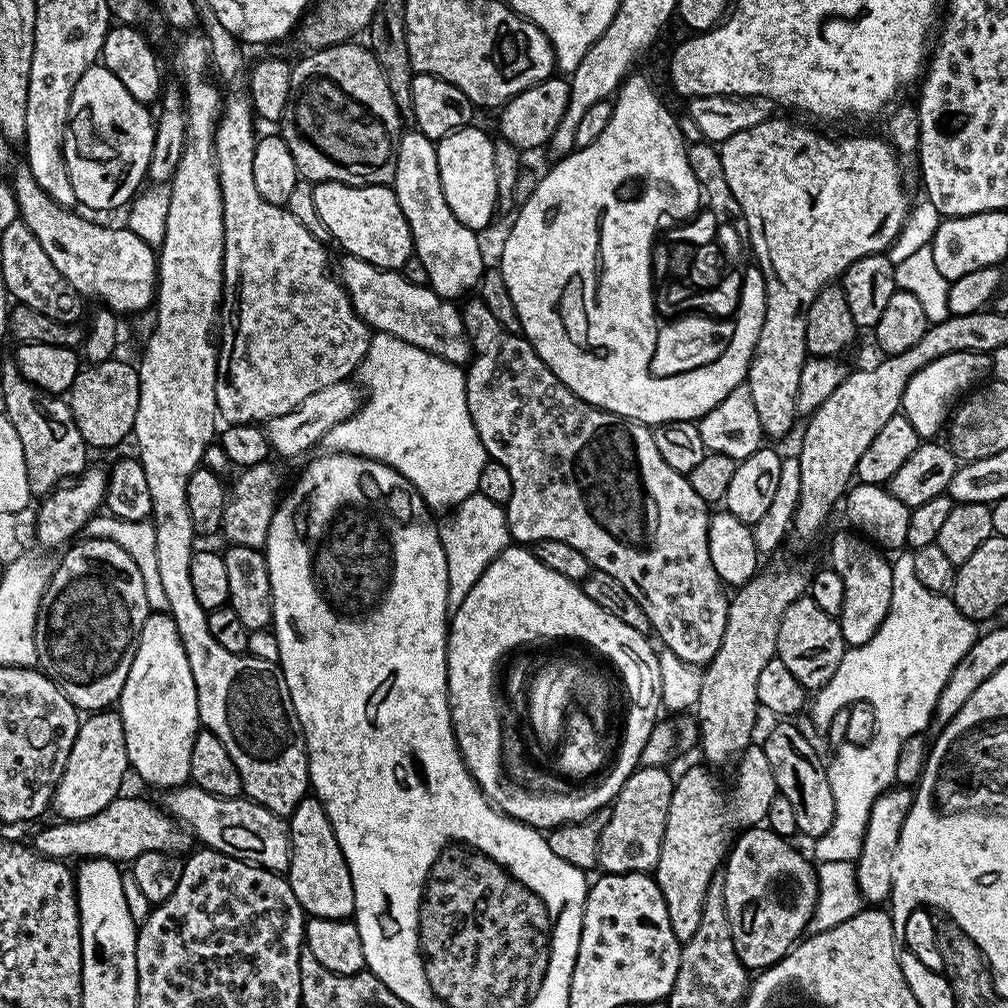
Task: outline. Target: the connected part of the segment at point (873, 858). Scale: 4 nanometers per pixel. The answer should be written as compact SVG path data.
M892 786L887 791L881 793L873 803L873 808L870 810L869 821L866 822L865 834L862 838L861 854L854 861L856 867L857 886L860 890L863 899L869 905L876 906L881 902L887 901L892 895L892 871L894 870L894 854L898 850L898 838L902 830L902 822L906 818L906 814L912 805L913 789L908 786Z

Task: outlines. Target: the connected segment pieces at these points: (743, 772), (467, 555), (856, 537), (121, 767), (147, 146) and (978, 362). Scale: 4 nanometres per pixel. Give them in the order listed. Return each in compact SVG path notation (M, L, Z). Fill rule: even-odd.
M749 746L738 757L734 764L736 781L728 793L720 789L719 782L707 772L709 771L707 767L704 768L688 768L681 776L675 777L670 810L666 814L666 834L662 838L662 850L654 869L656 885L662 890L662 898L670 914L670 930L674 930L674 934L681 942L694 938L694 930L698 930L698 922L702 922L702 906L706 890L710 882L717 879L734 837L743 829L763 825L768 819L770 802L774 802L774 798L778 795L774 774L770 770L770 762L766 762L763 747Z
M475 492L461 504L447 513L439 525L442 550L446 554L446 582L448 583L448 602L453 609L466 602L466 594L474 590L474 582L482 578L486 566L510 546L508 534L508 513L505 505L490 502L481 492Z
M847 531L833 534L832 545L828 548L828 556L832 559L829 560L831 568L838 574L838 578L842 578L842 586L846 586L846 595L842 601L842 610L838 617L842 638L845 645L857 648L870 642L870 638L874 638L878 626L882 626L882 622L890 610L890 594L894 594L894 574L889 557L884 557L885 553L871 539L865 538L855 531Z
M101 710L85 715L80 721L80 729L74 738L74 746L70 750L70 758L66 758L66 770L62 770L62 778L58 782L56 792L52 796L51 807L56 808L56 812L61 821L85 820L98 810L110 806L110 802L121 795L124 784L124 775L129 775L130 765L126 754L126 734L124 733L124 723L119 711Z
M93 66L86 70L86 74L82 74L82 78L78 78L78 86L74 86L74 98L70 98L70 114L68 115L68 128L64 131L64 157L66 158L66 170L70 174L70 186L74 186L74 194L76 195L77 205L85 204L88 208L93 208L96 212L108 212L111 208L123 209L141 191L142 185L145 183L148 167L150 166L150 150L154 150L154 134L156 133L156 125L154 116L152 116L145 105L139 104L134 98L130 98L130 93L126 91L126 86L122 86L122 82L118 82L118 78L114 78L114 74L110 74L110 70L103 66Z
M959 352L946 354L930 366L918 370L904 391L902 414L914 426L914 430L922 438L936 438L950 419L950 413L958 398L969 390L975 389L989 375L990 360L983 352ZM984 376L984 377L983 377Z

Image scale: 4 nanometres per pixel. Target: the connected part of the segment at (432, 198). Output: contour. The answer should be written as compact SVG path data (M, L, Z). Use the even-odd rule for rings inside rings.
M418 130L401 131L394 191L412 231L414 254L426 265L428 287L453 302L467 297L486 271L484 256L480 253L481 237L462 226L462 222L454 218L454 210L446 206L446 194L442 194L442 178L438 174L436 144Z

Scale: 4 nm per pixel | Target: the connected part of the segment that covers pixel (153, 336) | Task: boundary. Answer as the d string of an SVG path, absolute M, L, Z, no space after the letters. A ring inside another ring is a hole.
M197 34L185 35L183 39L181 39L184 41L181 42L180 49L176 52L176 64L184 71L182 91L184 94L184 111L186 112L186 146L182 150L182 158L178 162L178 170L173 174L170 181L166 234L164 235L164 241L158 245L156 298L154 301L156 325L153 326L152 333L149 334L148 341L144 344L144 353L140 356L140 364L138 363L140 397L138 398L138 414L134 418L134 426L132 427L132 436L134 437L134 441L136 440L137 450L140 451L140 453L138 453L138 459L142 466L142 470L146 470L146 483L150 485L150 502L152 503L150 521L155 533L155 555L158 557L159 577L162 578L163 591L166 594L166 602L168 603L167 613L172 617L174 626L178 626L178 638L182 638L182 646L186 650L186 658L190 662L190 674L194 674L194 686L198 694L198 714L200 715L201 725L203 725L207 731L213 732L218 738L218 742L222 742L222 746L226 746L226 750L230 750L230 758L234 758L234 766L238 766L238 774L244 783L243 795L247 797L247 799L253 800L256 804L266 806L266 810L270 810L274 814L287 818L291 816L292 812L296 809L298 802L302 802L305 796L309 795L310 785L308 783L308 747L304 744L304 731L298 722L298 714L294 710L294 702L290 698L290 690L286 686L284 673L280 671L279 667L277 667L273 661L271 664L270 661L263 660L260 656L231 652L223 648L223 646L218 646L218 642L214 642L214 634L210 634L208 613L205 612L203 606L198 603L198 597L194 594L194 585L190 583L190 562L192 561L193 551L197 547L196 540L198 541L198 533L194 530L194 522L190 522L190 506L186 504L186 486L187 483L190 482L190 474L194 474L194 470L201 467L203 454L205 450L207 450L208 445L213 443L214 437L218 432L218 427L216 428L216 424L218 425L218 413L216 411L216 358L218 355L218 344L214 339L214 333L218 328L218 317L222 312L222 301L224 298L222 190L218 182L216 147L214 146L216 124L220 120L220 113L222 111L222 95L220 96L219 90L216 89L217 81L215 79L212 81L211 78L208 77L208 72L210 74L209 43L203 35L196 35Z

